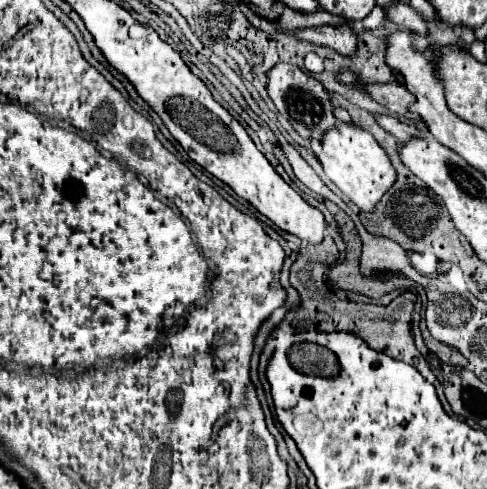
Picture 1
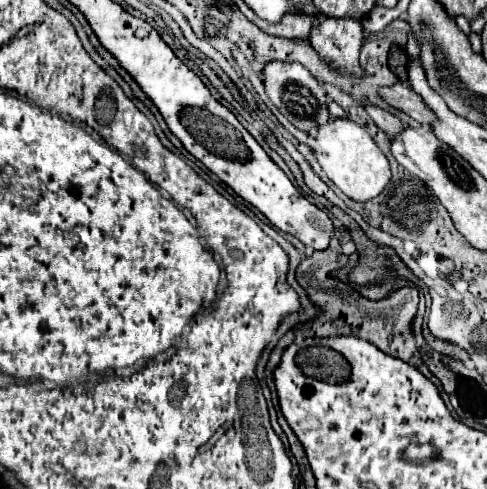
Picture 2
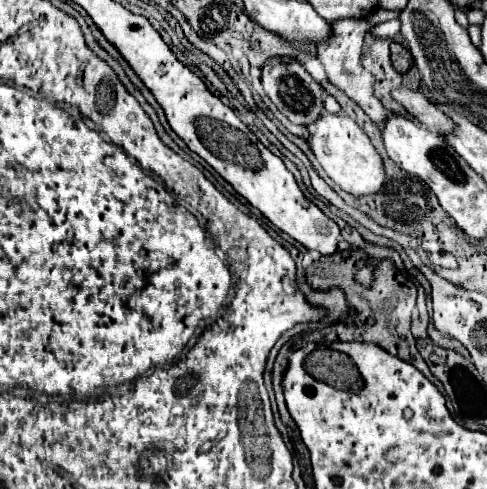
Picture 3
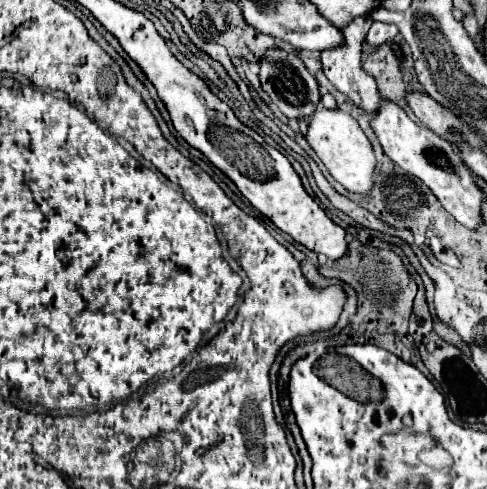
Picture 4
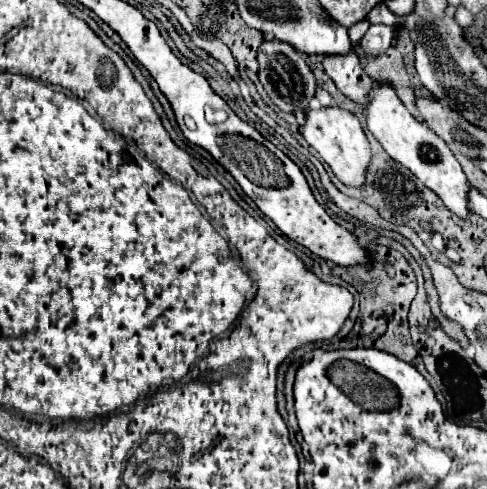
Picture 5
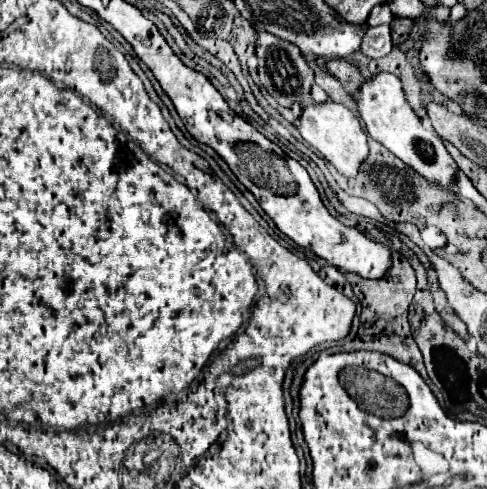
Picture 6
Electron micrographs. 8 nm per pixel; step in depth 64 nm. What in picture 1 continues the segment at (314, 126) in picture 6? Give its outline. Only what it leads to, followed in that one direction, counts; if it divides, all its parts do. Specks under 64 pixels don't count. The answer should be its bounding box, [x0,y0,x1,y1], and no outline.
[318,122,396,212]

